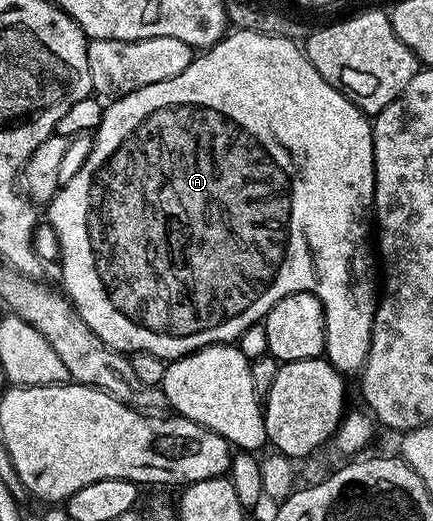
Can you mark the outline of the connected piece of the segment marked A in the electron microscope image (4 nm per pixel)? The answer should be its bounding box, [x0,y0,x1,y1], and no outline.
[48,29,380,375]

